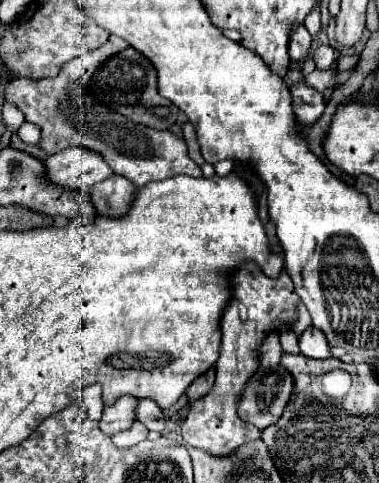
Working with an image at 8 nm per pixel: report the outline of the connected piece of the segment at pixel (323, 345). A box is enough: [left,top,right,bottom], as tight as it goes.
[300,328,330,358]

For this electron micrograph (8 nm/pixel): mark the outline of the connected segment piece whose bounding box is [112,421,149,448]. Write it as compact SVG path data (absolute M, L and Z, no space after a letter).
M135 421L131 429L114 434L112 442L114 442L116 448L132 448L134 444L145 440L148 432L147 428L141 422Z

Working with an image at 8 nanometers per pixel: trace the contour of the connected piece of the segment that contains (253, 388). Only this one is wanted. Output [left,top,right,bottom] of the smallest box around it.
[238,370,292,430]

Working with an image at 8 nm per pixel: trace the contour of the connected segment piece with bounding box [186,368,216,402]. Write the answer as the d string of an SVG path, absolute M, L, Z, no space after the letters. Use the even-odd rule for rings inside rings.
M210 368L210 370L204 372L204 374L200 374L200 376L188 386L188 390L186 390L188 400L192 402L192 400L196 400L196 398L206 396L206 394L210 392L210 388L214 386L214 376L216 376L216 370L214 370L214 368Z

